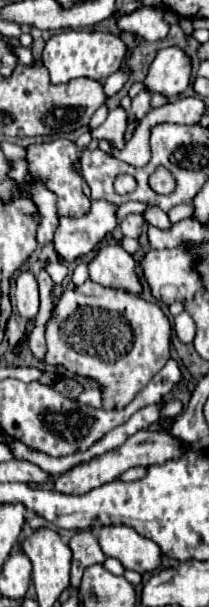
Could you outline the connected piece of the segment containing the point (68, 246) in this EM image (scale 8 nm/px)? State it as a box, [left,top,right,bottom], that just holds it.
[54,201,118,261]

